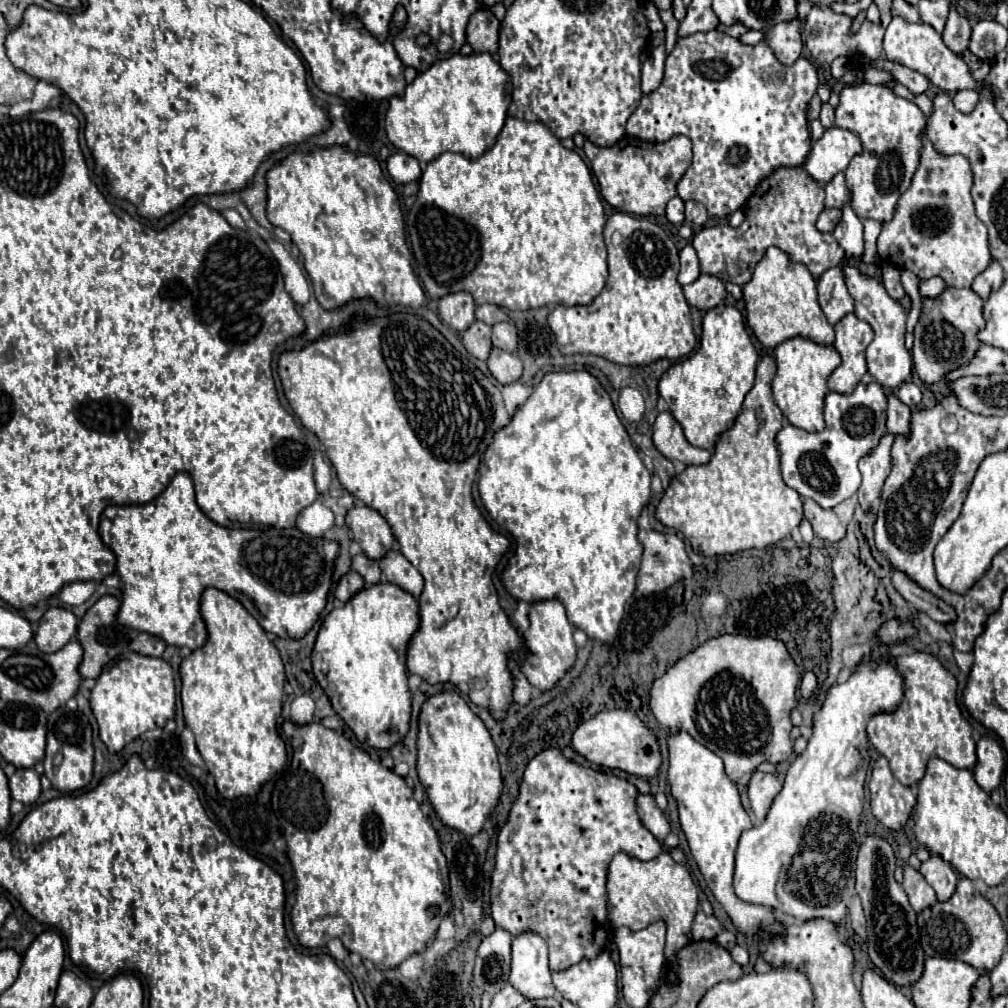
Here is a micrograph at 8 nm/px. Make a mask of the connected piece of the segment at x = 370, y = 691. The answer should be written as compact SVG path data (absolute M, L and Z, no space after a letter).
M378 583L356 593L344 607L336 607L324 619L314 651L312 667L316 681L328 695L334 711L346 721L354 731L356 739L368 743L376 749L392 749L404 739L410 729L412 713L412 693L408 689L408 671L406 671L406 651L412 635L420 625L420 607L418 601L392 583Z

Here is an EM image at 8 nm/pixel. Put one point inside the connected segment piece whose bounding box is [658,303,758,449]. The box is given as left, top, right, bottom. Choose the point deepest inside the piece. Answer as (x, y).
(705, 392)

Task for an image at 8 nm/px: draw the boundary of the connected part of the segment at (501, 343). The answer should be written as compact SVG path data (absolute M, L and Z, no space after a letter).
M496 323L492 327L492 343L494 347L516 353L518 351L518 329L512 323Z

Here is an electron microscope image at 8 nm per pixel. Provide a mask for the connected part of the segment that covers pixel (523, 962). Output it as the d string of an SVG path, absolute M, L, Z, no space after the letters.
M522 933L512 939L510 983L524 999L556 995L548 969L548 947L540 935Z

